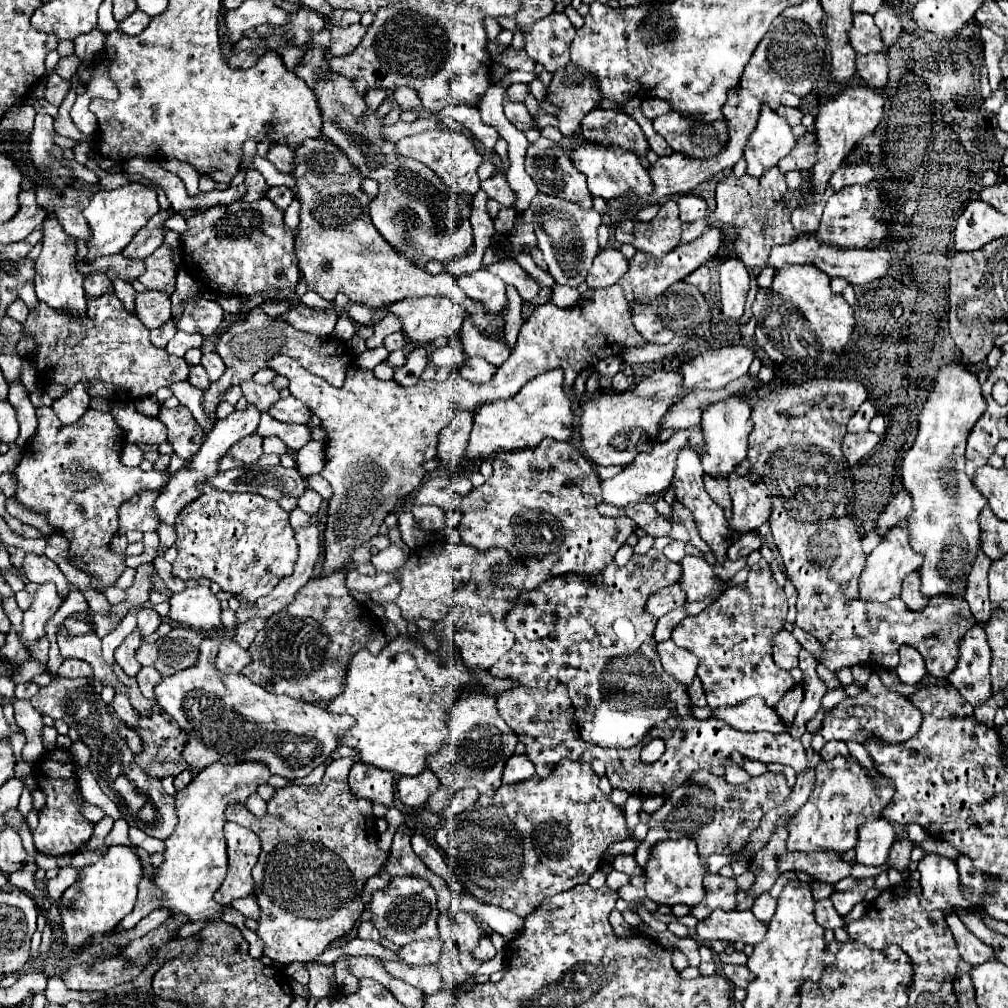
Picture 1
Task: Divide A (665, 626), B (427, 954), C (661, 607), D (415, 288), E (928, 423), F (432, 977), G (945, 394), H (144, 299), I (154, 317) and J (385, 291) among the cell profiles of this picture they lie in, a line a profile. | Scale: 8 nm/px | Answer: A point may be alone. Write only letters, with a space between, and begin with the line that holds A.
A
B
C
D J
E G
F
H I

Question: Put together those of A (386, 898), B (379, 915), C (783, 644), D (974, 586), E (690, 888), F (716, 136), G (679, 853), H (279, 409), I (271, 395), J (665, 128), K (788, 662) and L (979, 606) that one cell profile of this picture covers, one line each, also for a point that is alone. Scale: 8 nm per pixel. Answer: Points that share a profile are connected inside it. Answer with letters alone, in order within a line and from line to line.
A B
C K
D L
E G
F J
H
I

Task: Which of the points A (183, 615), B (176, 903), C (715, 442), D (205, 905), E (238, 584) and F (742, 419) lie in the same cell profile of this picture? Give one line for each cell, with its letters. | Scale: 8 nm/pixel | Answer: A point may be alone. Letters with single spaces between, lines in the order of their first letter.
A
B D
C F
E

